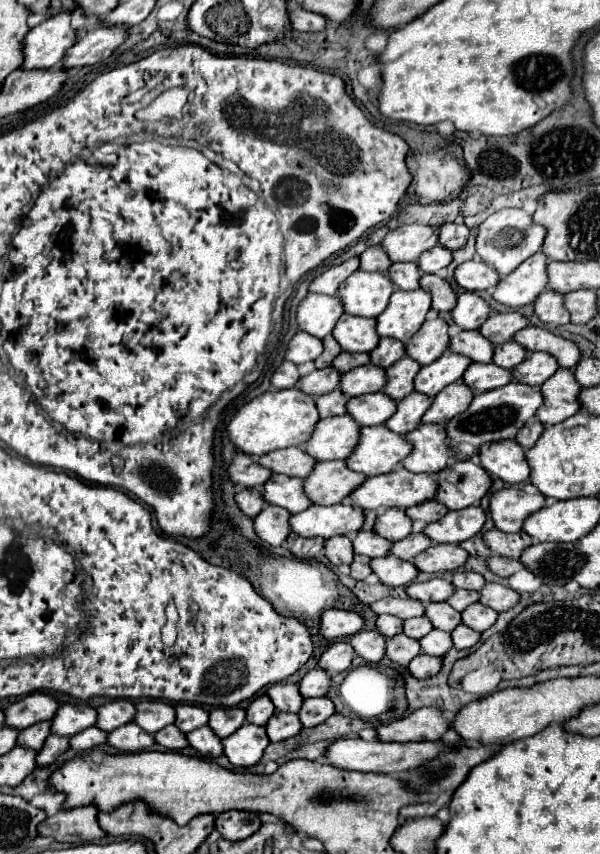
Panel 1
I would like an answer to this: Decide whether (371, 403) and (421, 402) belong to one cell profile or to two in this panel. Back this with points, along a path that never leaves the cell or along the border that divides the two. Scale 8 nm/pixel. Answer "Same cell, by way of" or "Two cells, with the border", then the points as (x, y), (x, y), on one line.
Two cells, with the border (384, 425), (385, 423), (387, 423), (388, 418), (390, 418), (390, 416), (392, 416), (392, 414), (396, 412), (397, 401)

